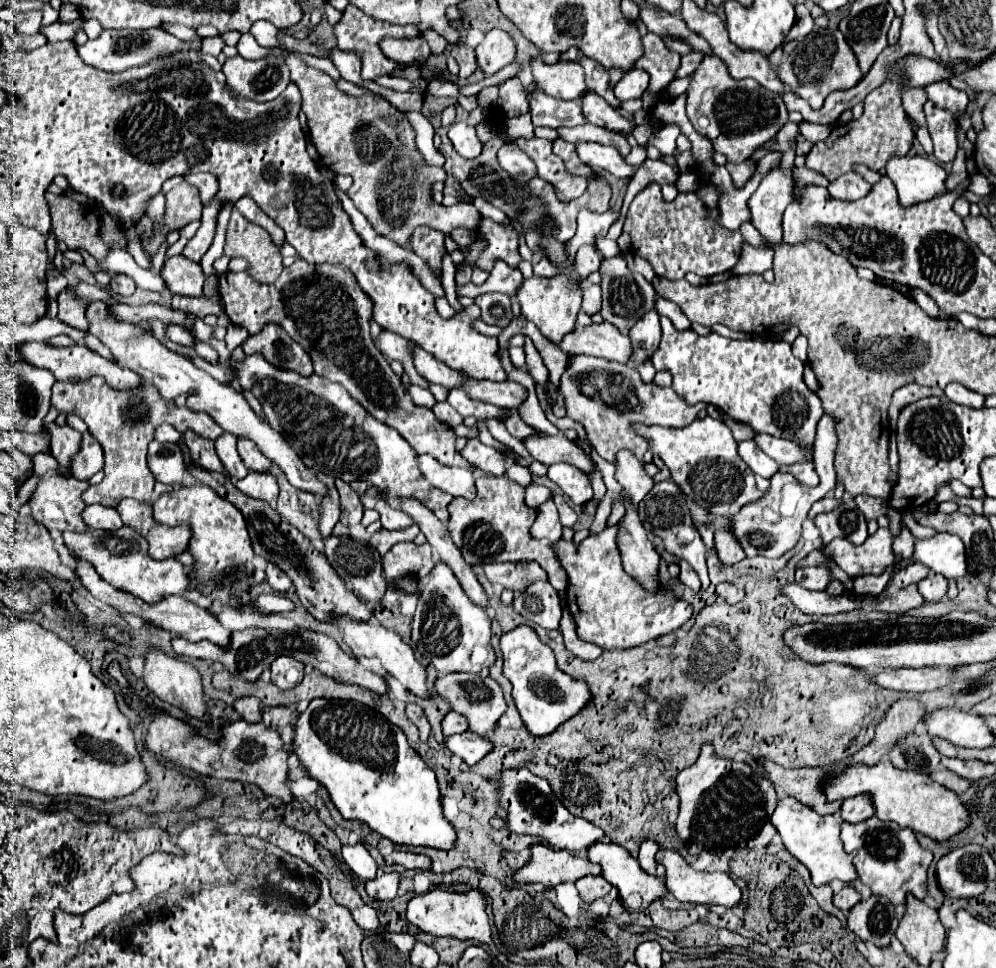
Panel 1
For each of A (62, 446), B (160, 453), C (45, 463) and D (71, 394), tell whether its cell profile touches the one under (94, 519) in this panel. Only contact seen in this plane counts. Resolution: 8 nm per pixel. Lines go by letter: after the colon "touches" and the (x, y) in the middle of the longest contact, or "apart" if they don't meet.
A: apart
B: apart
C: apart
D: touches (100, 504)

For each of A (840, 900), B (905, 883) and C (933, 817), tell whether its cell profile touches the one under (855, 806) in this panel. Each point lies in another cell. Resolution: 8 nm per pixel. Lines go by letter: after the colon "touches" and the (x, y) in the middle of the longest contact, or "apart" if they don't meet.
A: apart
B: touches (857, 822)
C: touches (868, 796)

